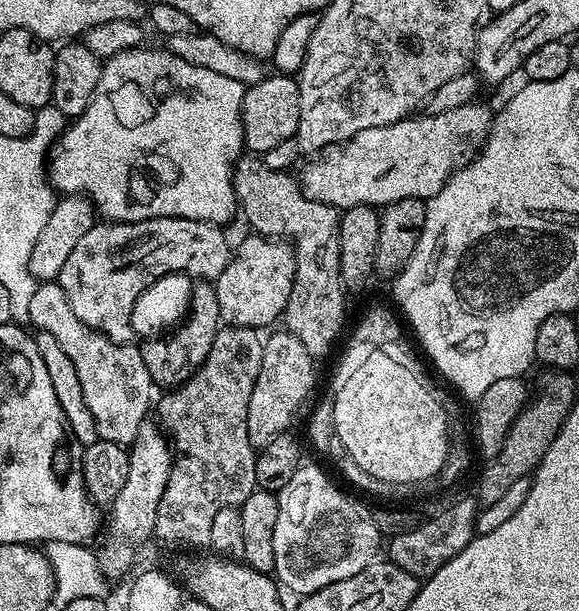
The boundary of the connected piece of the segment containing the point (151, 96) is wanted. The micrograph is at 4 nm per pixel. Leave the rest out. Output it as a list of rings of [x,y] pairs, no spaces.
[[[139,47],[120,51],[114,57],[105,58],[100,75],[100,83],[96,83],[96,91],[88,103],[88,107],[79,117],[67,124],[66,132],[51,148],[48,154],[48,180],[59,194],[83,194],[93,202],[97,216],[107,222],[147,221],[150,217],[179,217],[180,219],[196,219],[209,221],[212,225],[225,226],[225,221],[236,217],[236,204],[233,193],[233,173],[235,162],[244,153],[242,140],[242,104],[247,86],[236,83],[236,79],[228,79],[228,75],[220,75],[217,71],[207,71],[204,67],[192,67],[192,63],[184,63],[184,59],[174,56],[169,48],[146,49]]]

